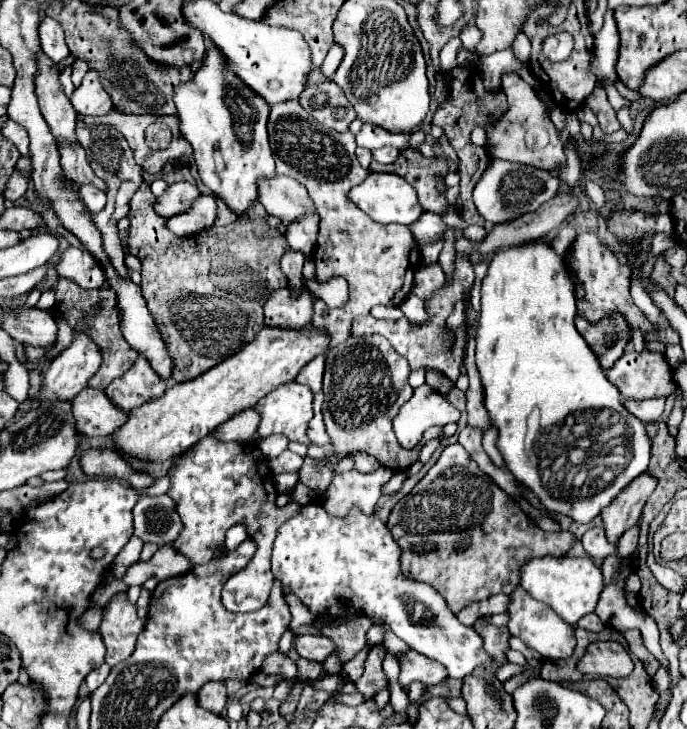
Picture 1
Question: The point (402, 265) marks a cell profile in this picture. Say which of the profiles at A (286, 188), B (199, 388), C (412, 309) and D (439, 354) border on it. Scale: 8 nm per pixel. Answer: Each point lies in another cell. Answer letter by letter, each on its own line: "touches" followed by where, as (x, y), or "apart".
A: touches (302, 186)
B: touches (324, 329)
C: touches (404, 299)
D: touches (356, 319)

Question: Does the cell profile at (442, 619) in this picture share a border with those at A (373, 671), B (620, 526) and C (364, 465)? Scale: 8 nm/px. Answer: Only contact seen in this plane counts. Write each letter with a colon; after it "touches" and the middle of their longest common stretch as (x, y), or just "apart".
A: apart
B: apart
C: apart

